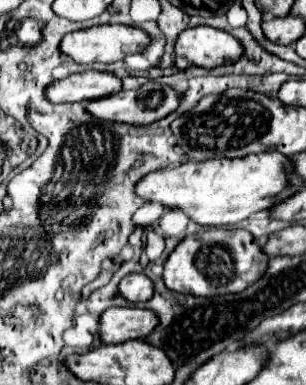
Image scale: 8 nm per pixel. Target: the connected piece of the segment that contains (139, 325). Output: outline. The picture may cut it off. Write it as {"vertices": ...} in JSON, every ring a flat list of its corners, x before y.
{"vertices":[[135,306,107,308,99,318,99,340,103,344,119,344,143,338,151,328,155,328,155,316,147,310]]}

